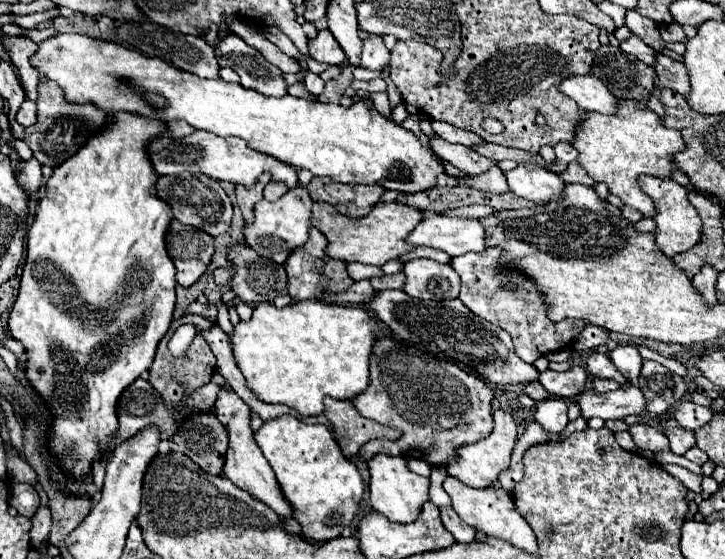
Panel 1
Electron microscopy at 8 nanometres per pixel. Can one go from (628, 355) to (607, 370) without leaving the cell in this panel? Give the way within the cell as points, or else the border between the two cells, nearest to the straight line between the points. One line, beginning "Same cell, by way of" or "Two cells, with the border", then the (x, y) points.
Two cells, with the border (607, 354), (615, 369), (618, 369), (619, 375), (622, 375), (632, 384)

